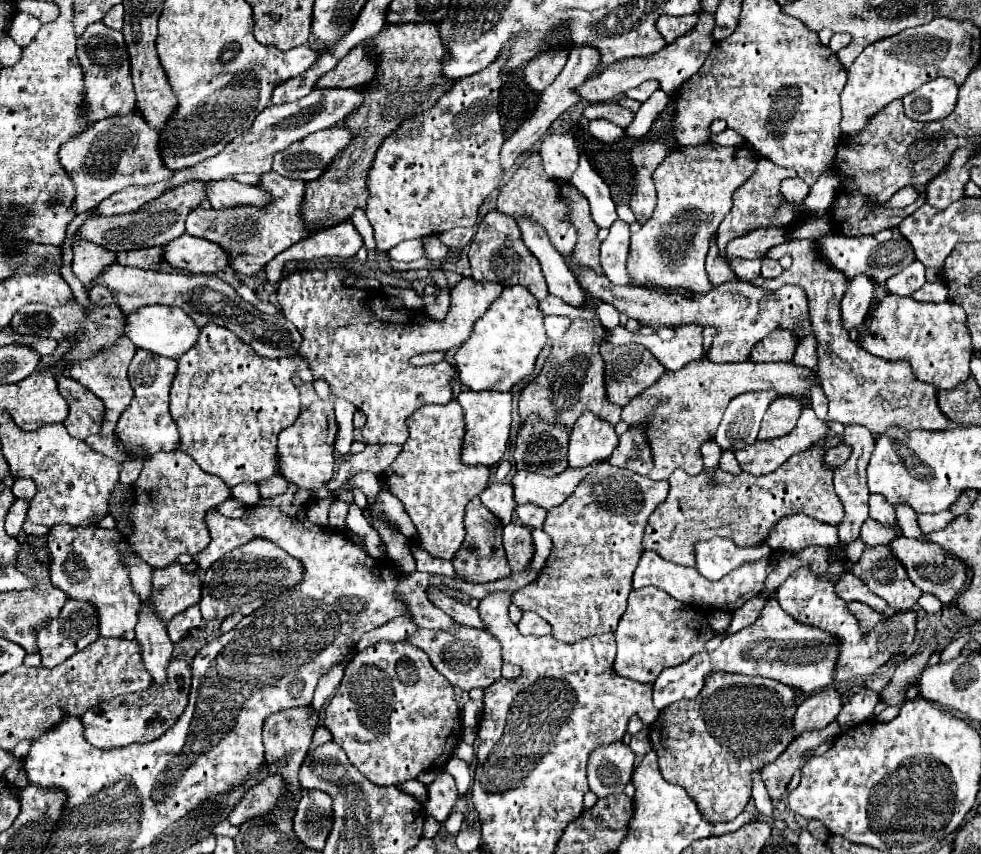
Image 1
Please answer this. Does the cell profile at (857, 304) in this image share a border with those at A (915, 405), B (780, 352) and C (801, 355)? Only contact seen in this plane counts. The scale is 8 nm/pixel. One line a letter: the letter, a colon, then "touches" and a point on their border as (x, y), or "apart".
A: touches (839, 311)
B: apart
C: apart

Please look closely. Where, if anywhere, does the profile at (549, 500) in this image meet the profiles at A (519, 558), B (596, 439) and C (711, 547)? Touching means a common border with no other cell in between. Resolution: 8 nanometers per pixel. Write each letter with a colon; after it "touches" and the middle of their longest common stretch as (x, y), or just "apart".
A: apart
B: touches (584, 465)
C: apart

